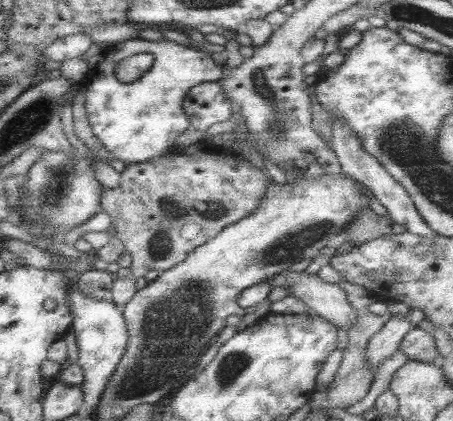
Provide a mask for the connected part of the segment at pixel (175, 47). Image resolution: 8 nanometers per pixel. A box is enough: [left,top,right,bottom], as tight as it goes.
[83,37,224,164]

